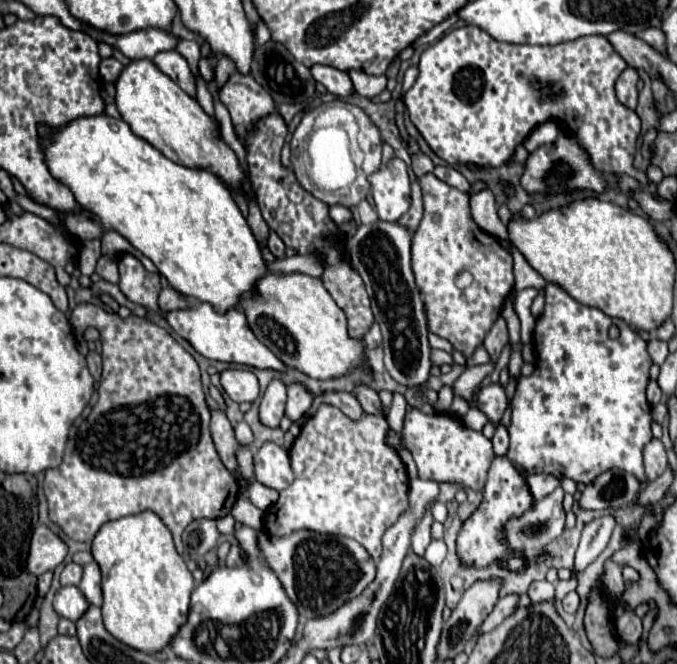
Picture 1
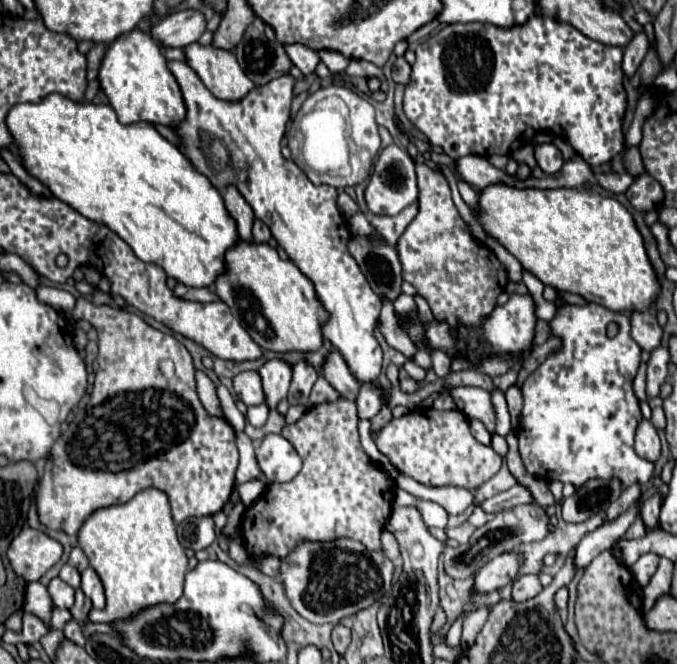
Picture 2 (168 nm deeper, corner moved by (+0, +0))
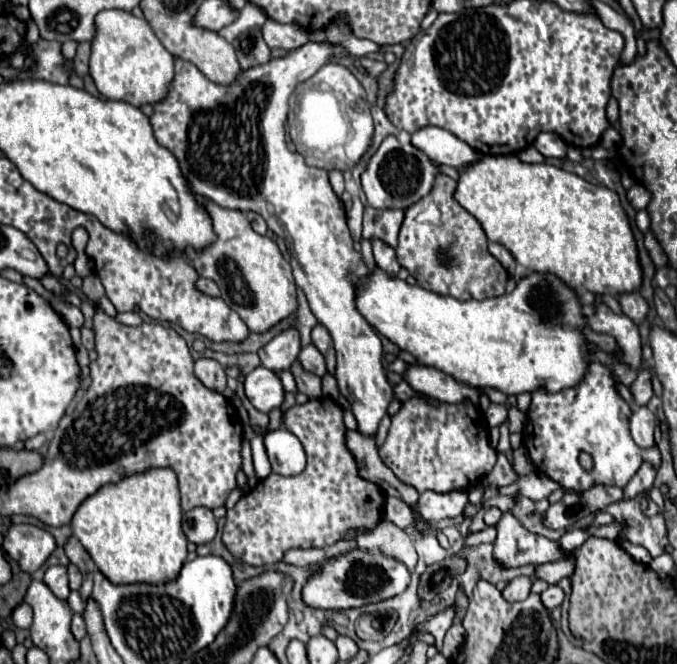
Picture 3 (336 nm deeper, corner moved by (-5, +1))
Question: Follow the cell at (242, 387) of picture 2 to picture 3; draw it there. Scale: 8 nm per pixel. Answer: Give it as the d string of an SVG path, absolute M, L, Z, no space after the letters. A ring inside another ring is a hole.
M259 365L245 377L245 395L255 409L259 409L261 413L269 413L283 403L285 391L277 373Z

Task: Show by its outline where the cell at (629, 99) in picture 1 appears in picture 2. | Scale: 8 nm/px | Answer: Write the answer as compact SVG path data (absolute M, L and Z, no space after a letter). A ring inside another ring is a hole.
M640 30L634 34L634 38L628 42L628 46L624 46L624 62L622 62L624 74L632 76L636 72L636 68L640 66L642 58L646 56L646 52L648 52L648 36L644 30Z

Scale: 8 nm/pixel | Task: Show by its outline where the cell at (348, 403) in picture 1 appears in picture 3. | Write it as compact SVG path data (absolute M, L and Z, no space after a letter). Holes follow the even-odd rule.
M295 361L291 367L291 373L295 375L297 387L301 393L305 393L309 399L319 399L321 397L321 379L313 373L305 373L301 365Z

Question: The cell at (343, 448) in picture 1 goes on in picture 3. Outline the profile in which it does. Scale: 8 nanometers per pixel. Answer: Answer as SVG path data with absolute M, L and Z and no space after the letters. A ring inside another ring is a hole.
M331 397L309 399L305 405L293 405L293 407L285 413L283 425L285 425L293 435L297 435L297 439L301 441L301 445L303 445L303 449L305 449L305 453L307 453L307 467L305 467L305 471L299 473L299 475L295 475L295 477L281 477L281 475L273 473L273 477L267 477L267 479L259 481L249 493L245 493L245 495L239 499L239 503L237 503L233 509L227 511L227 523L225 523L225 527L223 527L223 543L225 543L225 547L231 551L231 555L235 555L239 561L243 561L243 563L247 563L247 565L255 565L255 567L275 565L277 561L283 559L285 551L289 551L289 549L293 549L293 547L299 547L299 549L311 549L311 547L327 549L327 547L335 545L335 543L341 541L341 539L343 539L343 541L351 541L351 539L355 539L355 537L359 537L359 535L363 535L363 533L371 533L371 531L381 523L381 517L383 517L385 493L381 491L381 487L379 487L377 483L373 483L373 481L369 481L369 479L363 479L363 477L359 475L357 459L353 457L353 453L349 451L349 447L347 447L347 443L345 443L345 433L347 433L347 429L345 429L345 423L343 423L343 409L341 409Z

